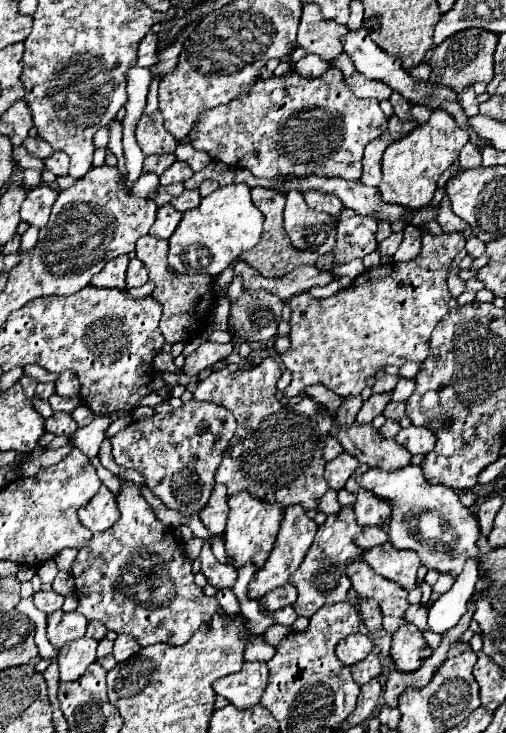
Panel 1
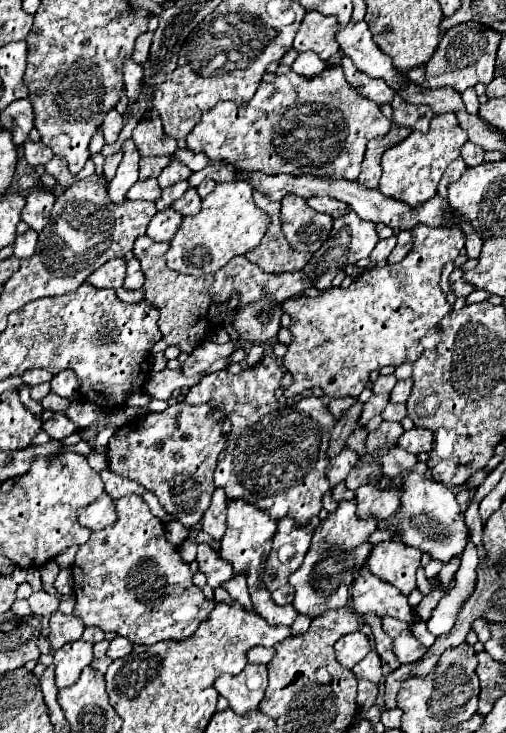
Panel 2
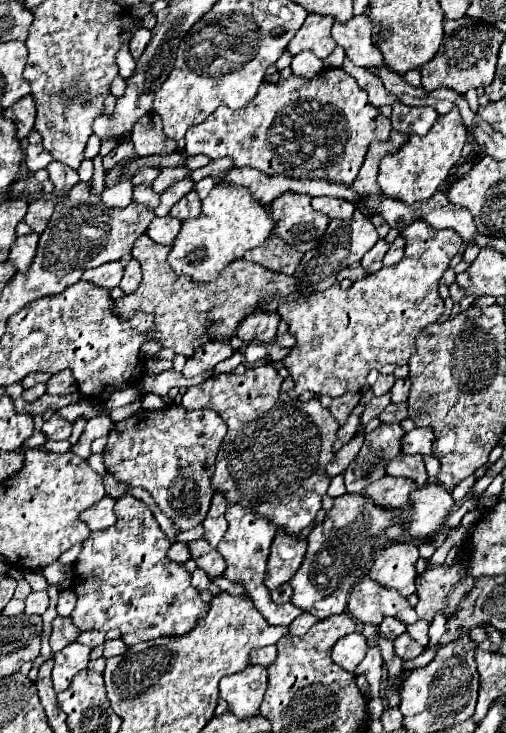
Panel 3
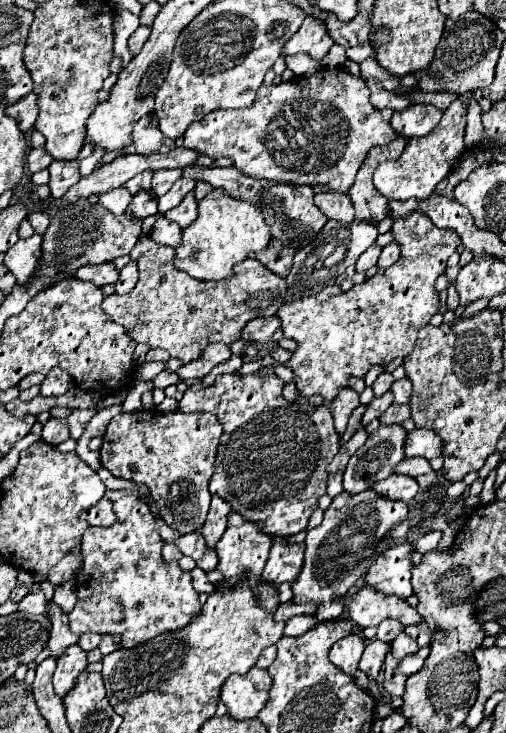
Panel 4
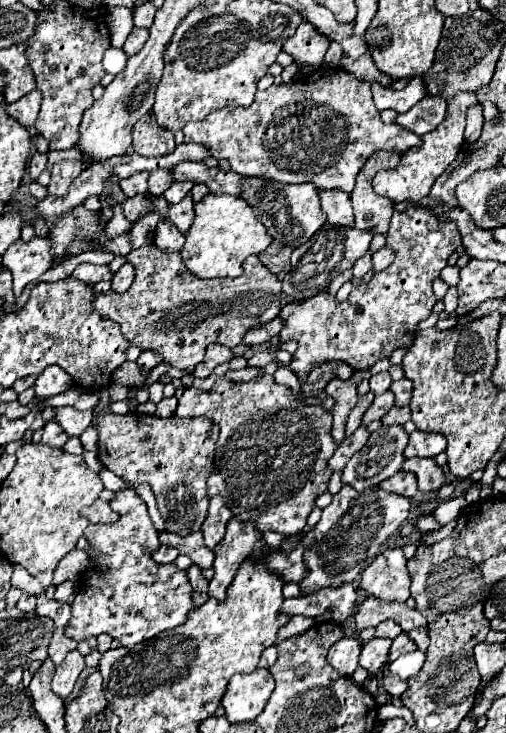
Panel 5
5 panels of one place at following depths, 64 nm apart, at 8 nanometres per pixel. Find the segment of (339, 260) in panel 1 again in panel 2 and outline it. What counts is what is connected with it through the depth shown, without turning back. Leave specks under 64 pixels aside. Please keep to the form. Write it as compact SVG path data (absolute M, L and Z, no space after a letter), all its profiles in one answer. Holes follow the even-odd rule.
M346 212L346 216L340 216L334 220L334 226L332 226L332 232L330 232L330 238L328 242L312 256L312 260L304 266L304 272L306 276L314 282L316 288L320 290L326 290L330 288L330 282L334 280L334 276L348 264L354 264L366 256L370 256L370 252L374 250L376 246L376 224L372 222L366 222L362 220L360 216L354 216L354 212Z

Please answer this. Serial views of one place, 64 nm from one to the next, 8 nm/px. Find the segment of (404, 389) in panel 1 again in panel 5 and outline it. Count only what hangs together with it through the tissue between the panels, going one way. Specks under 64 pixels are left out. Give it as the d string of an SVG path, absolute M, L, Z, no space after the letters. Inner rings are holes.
M402 378L398 382L392 382L390 390L396 396L396 406L406 406L410 402L410 396L412 396L412 382L408 378Z

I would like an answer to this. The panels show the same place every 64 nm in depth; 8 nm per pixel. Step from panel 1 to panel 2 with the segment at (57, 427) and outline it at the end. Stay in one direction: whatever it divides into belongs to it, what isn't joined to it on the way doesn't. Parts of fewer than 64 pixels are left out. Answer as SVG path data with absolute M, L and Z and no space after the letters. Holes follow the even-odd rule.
M56 412L50 420L44 422L42 428L50 434L52 440L62 440L62 438L66 438L78 430L78 426L64 412Z

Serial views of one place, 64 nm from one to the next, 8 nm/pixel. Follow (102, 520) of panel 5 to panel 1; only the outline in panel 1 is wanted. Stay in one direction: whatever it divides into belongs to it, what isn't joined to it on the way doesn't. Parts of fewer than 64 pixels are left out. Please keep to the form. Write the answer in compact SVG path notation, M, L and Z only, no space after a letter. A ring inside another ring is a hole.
M102 484L98 494L78 510L78 516L80 516L80 522L92 532L110 528L120 518L116 496Z

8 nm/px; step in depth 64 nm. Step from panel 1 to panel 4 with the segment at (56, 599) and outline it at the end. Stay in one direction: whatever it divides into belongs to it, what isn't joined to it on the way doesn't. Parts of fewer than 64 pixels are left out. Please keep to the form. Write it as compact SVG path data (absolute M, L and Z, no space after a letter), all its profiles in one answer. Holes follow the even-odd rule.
M44 592L28 594L28 596L20 602L20 612L28 612L28 614L44 614L46 604L48 604L48 600L46 600Z

